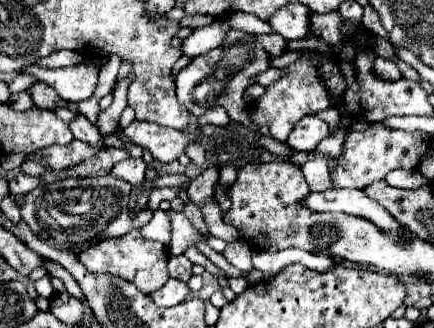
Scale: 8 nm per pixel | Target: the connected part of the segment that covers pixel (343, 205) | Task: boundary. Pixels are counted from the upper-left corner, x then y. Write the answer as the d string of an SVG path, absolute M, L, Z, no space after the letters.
M341 188L341 190L325 190L317 194L309 194L301 200L301 204L313 212L347 212L355 216L365 216L373 220L385 232L405 232L405 226L397 224L389 212L381 208L375 200L371 200L365 190L359 188Z

